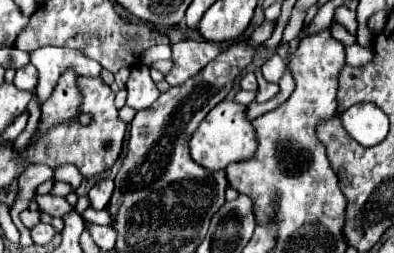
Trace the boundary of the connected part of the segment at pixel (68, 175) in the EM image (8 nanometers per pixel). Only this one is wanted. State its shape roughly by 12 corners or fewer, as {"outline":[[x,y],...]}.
{"outline":[[60,166],[54,180],[66,182],[76,190],[82,176],[74,166]]}

